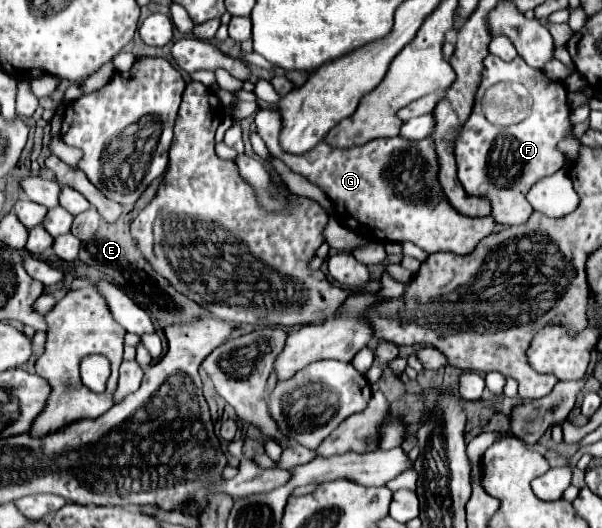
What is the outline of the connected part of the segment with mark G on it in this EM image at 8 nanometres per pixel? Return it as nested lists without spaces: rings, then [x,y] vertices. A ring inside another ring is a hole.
[[[278,107],[260,109],[254,123],[270,153],[282,159],[290,171],[320,187],[332,201],[336,219],[362,237],[394,243],[408,239],[426,253],[450,251],[464,255],[474,251],[478,241],[494,231],[492,217],[466,217],[448,203],[438,181],[440,165],[430,137],[422,141],[404,137],[374,139],[352,149],[336,149],[320,143],[302,155],[292,155],[282,151],[278,141],[282,133],[282,115]]]

